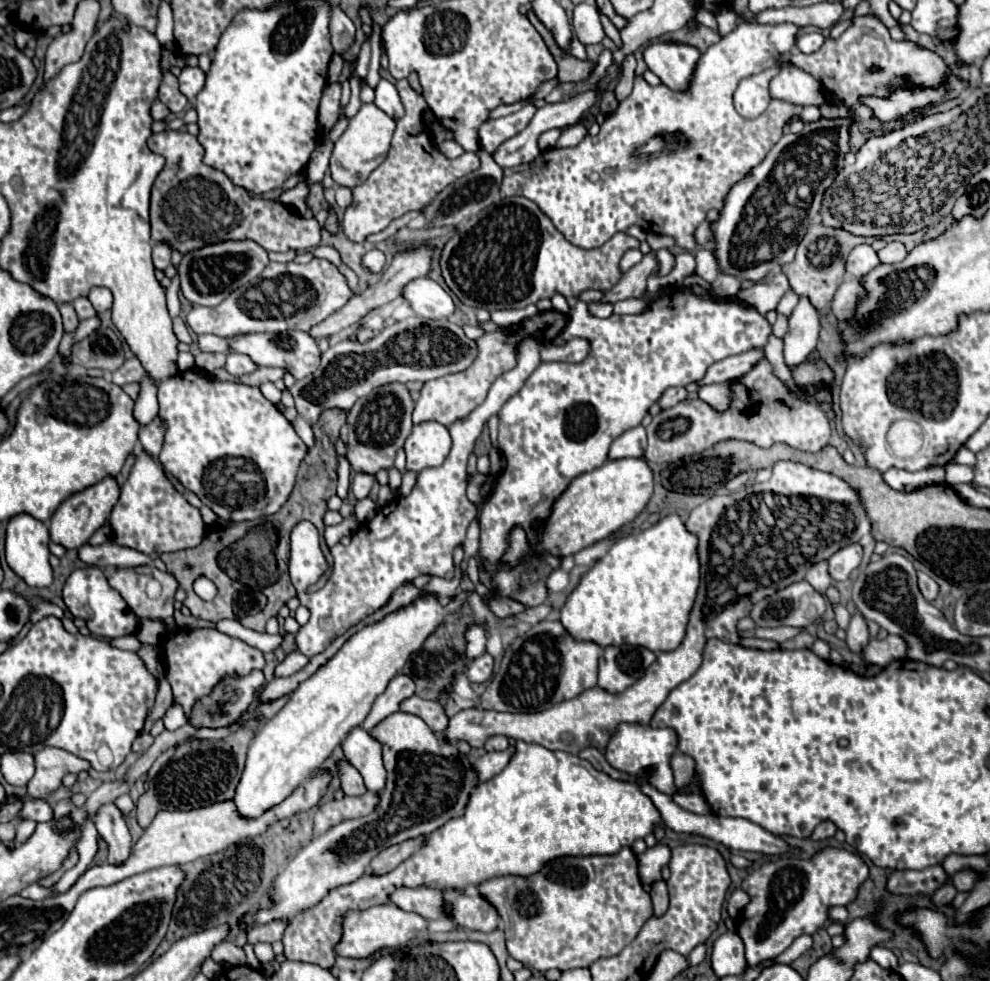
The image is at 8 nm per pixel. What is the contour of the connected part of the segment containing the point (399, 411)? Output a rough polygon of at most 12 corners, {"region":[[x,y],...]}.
{"region":[[402,383],[354,403],[340,437],[356,473],[394,467],[412,433]]}

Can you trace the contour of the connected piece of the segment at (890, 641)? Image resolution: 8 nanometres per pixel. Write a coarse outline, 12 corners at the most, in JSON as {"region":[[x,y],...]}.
{"region":[[894,635],[870,639],[864,663],[886,667],[906,657],[906,643]]}

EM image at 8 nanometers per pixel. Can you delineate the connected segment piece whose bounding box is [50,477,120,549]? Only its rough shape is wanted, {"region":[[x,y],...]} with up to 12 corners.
{"region":[[114,477],[70,495],[50,519],[50,539],[78,549],[120,497]]}

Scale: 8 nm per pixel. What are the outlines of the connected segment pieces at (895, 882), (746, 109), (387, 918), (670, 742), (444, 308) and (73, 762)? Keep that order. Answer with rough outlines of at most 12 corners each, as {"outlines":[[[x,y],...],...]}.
{"outlines":[[[942,865],[894,871],[886,891],[930,895],[948,881]],[[780,67],[746,77],[736,93],[736,111],[754,119],[766,111],[770,79]],[[396,905],[346,911],[340,957],[402,947],[428,921]],[[620,723],[604,755],[628,775],[646,775],[686,811],[710,813],[702,793],[678,793],[670,757],[674,729]],[[432,279],[410,281],[402,295],[416,315],[448,319],[452,297]],[[50,747],[34,755],[28,795],[46,797],[66,773],[90,769],[80,757]]]}

